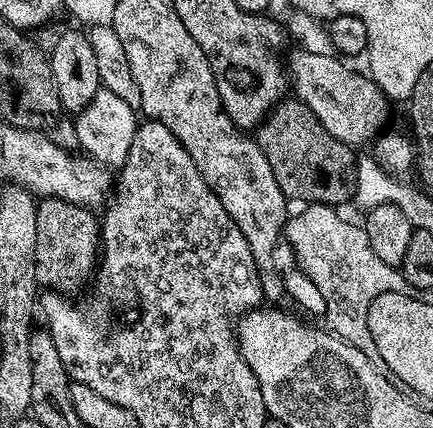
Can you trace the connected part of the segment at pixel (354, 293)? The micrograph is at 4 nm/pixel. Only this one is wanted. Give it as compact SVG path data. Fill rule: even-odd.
M306 204L305 209L298 217L290 216L288 218L284 240L288 241L289 246L295 251L297 263L301 270L309 275L311 283L319 287L319 291L325 300L324 320L327 319L328 328L336 333L347 343L354 345L371 363L375 366L381 365L381 356L379 347L375 347L375 339L371 339L371 331L367 327L367 315L371 311L371 303L379 299L379 295L384 293L399 293L409 289L407 279L401 274L400 268L395 265L383 263L375 251L371 251L371 239L367 239L364 228L353 221L348 221L345 217L340 217L338 210L331 205Z

